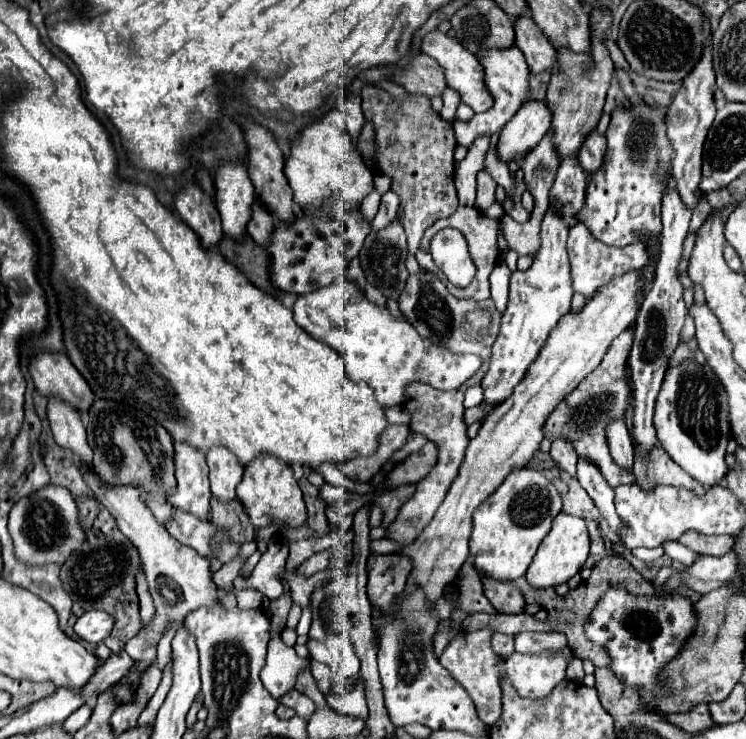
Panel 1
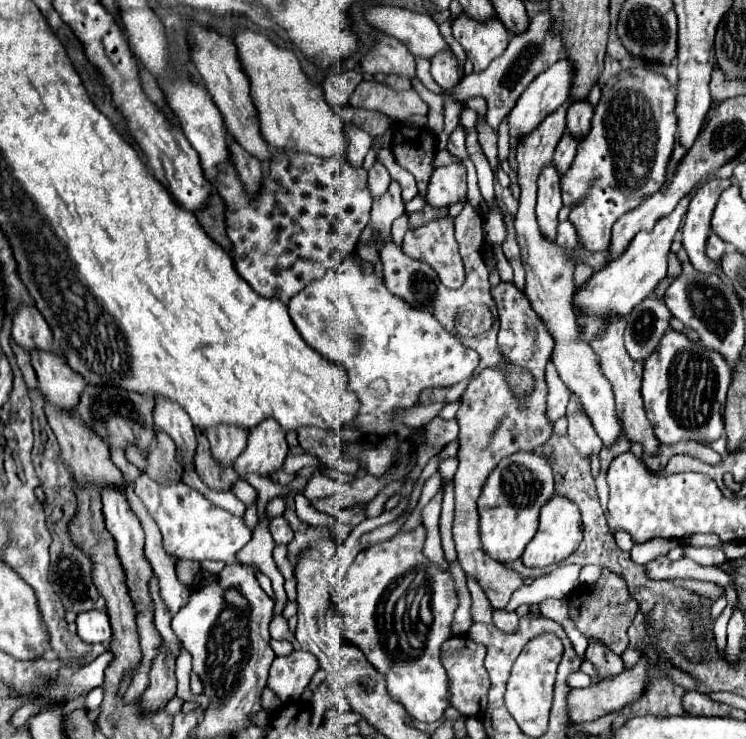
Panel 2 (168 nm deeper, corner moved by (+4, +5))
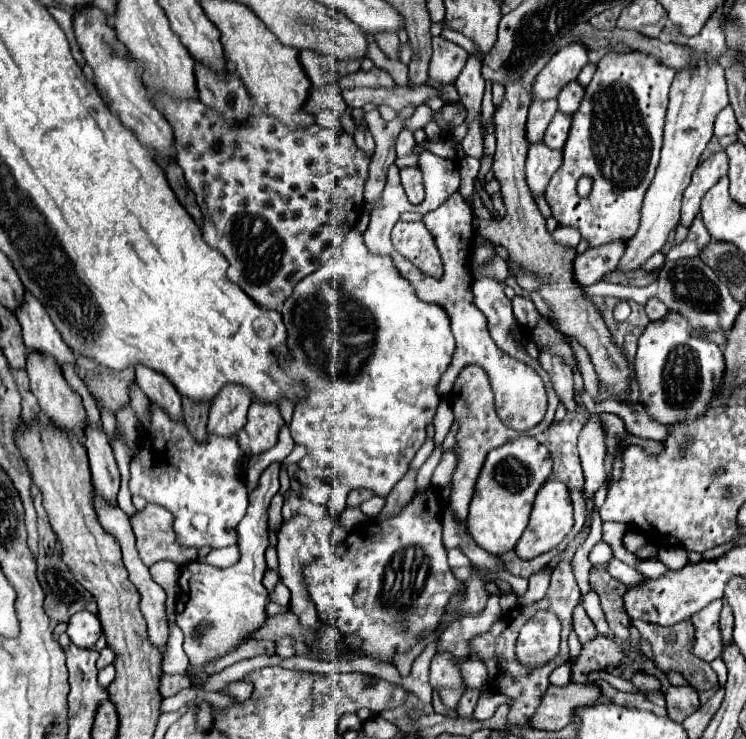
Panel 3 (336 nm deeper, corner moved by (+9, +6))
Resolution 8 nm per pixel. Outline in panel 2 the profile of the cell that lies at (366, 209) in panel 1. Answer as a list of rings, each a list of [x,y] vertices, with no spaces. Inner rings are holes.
[[[345,123],[345,135],[347,135],[347,161],[353,165],[353,167],[361,167],[363,165],[363,159],[371,147],[371,141],[373,137],[369,133],[365,133],[363,129],[351,125],[351,123]]]

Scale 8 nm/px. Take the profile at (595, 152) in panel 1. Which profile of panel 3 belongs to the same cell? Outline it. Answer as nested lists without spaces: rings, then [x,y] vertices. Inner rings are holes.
[[[574,80],[562,88],[558,94],[558,110],[564,112],[566,116],[574,116],[576,110],[580,108],[580,102],[584,98],[584,88]]]

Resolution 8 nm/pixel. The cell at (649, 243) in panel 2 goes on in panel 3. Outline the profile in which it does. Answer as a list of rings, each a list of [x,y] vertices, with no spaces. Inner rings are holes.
[[[714,12],[710,20],[706,22],[704,30],[698,36],[686,38],[678,32],[678,28],[666,30],[670,36],[670,42],[674,44],[686,44],[694,52],[692,70],[682,70],[674,76],[672,88],[670,88],[670,104],[666,114],[666,128],[664,128],[664,146],[660,164],[656,168],[656,176],[646,192],[644,204],[642,204],[642,218],[638,232],[628,240],[628,248],[624,258],[618,264],[620,272],[640,270],[644,262],[648,262],[656,252],[662,250],[662,246],[668,240],[668,234],[678,226],[680,222],[680,200],[684,190],[690,184],[690,176],[698,166],[700,154],[704,152],[706,144],[710,142],[714,134],[714,120],[728,106],[728,90],[724,80],[724,68],[714,62],[720,54],[726,54],[726,42],[724,34],[720,30],[720,12]]]

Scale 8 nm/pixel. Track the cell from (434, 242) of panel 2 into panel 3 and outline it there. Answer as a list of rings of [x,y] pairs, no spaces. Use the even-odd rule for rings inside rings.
[[[396,222],[392,230],[392,244],[396,252],[416,264],[428,276],[442,276],[442,260],[436,240],[432,240],[432,232],[424,228],[424,222]]]

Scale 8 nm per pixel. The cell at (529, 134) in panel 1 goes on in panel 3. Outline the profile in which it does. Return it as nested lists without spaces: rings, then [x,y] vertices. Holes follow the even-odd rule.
[[[582,44],[564,46],[560,52],[552,56],[552,60],[540,70],[540,74],[532,82],[532,100],[556,98],[558,92],[568,82],[572,82],[586,64],[588,56]]]

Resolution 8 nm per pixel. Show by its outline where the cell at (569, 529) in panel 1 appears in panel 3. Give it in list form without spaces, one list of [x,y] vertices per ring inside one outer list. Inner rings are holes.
[[[548,480],[536,494],[534,508],[530,514],[530,524],[516,544],[516,554],[524,560],[536,558],[536,556],[556,548],[566,538],[566,534],[572,530],[572,526],[574,526],[574,508],[572,508],[568,488],[556,480]]]

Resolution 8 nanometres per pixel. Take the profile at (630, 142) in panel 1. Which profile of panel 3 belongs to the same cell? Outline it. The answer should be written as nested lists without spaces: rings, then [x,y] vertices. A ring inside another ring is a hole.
[[[608,52],[600,60],[592,82],[586,86],[580,110],[572,116],[570,136],[564,146],[564,162],[556,170],[556,174],[552,176],[546,188],[546,202],[550,204],[552,216],[558,220],[558,224],[578,228],[582,240],[586,240],[590,248],[596,248],[616,238],[628,240],[632,238],[632,234],[640,224],[640,204],[660,162],[664,118],[668,108],[668,90],[674,74],[676,72],[672,68],[660,64],[650,54]],[[584,174],[594,178],[594,188],[588,198],[580,198],[576,194],[576,182]]]

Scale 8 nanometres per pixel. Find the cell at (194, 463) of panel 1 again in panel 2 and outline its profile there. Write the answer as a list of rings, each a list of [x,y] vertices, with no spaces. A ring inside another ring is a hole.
[[[157,397],[155,409],[153,409],[153,421],[157,427],[161,427],[173,441],[175,445],[183,451],[185,459],[185,469],[193,469],[193,455],[195,455],[195,431],[189,415],[181,405],[167,397]]]

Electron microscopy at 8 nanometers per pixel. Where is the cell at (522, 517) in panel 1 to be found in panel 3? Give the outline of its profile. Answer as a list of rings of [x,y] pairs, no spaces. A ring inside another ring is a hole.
[[[520,436],[500,448],[490,450],[480,480],[476,482],[468,514],[468,532],[474,542],[494,556],[502,556],[514,550],[522,532],[528,526],[534,496],[548,480],[550,472],[550,452],[534,436]]]

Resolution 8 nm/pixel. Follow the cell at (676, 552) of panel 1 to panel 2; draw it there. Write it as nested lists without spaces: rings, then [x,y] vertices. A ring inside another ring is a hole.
[[[685,547],[685,557],[697,561],[699,565],[719,565],[725,561],[723,551],[711,547],[701,547],[699,551],[695,547]]]

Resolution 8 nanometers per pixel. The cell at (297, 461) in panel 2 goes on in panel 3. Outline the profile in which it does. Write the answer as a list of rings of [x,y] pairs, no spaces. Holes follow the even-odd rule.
[[[278,462],[270,464],[262,472],[258,488],[252,490],[248,496],[250,498],[248,512],[238,524],[240,560],[228,568],[216,568],[202,562],[190,562],[180,572],[176,624],[184,632],[184,652],[190,658],[192,666],[206,666],[238,650],[256,634],[256,628],[260,628],[260,624],[264,624],[264,620],[268,618],[266,614],[268,592],[262,584],[262,578],[266,572],[264,550],[268,548],[266,510],[272,496],[278,492],[278,472],[280,472],[280,464]],[[204,624],[208,624],[208,628],[204,628]]]

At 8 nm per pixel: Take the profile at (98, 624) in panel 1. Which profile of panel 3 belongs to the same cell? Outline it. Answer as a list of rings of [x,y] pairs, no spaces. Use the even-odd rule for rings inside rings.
[[[88,610],[76,612],[68,620],[66,634],[70,636],[72,644],[76,644],[78,648],[92,648],[102,634],[102,624],[94,612],[88,612]]]

